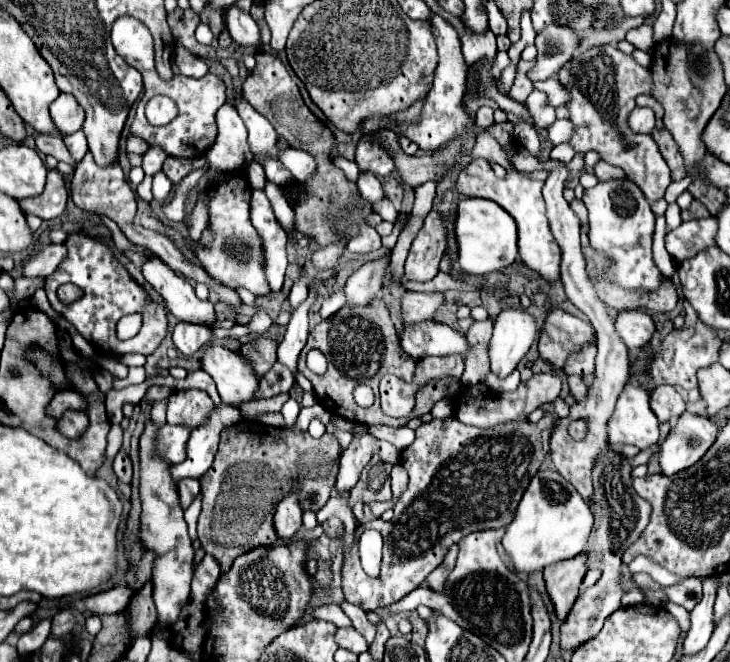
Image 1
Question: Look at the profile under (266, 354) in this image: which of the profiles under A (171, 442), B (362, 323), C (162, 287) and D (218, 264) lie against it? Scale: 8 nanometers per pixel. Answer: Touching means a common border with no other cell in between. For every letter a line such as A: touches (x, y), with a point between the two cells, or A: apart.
A: apart
B: apart
C: apart
D: apart

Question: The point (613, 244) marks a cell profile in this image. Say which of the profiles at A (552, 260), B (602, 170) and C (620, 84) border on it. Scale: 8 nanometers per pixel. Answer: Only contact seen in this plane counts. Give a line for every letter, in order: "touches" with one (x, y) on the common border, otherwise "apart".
A: apart
B: touches (613, 179)
C: touches (639, 188)

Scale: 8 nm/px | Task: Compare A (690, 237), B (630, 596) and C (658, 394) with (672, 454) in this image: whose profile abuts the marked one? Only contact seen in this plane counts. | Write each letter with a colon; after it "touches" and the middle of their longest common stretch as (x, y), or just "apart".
A: apart
B: apart
C: touches (681, 414)

